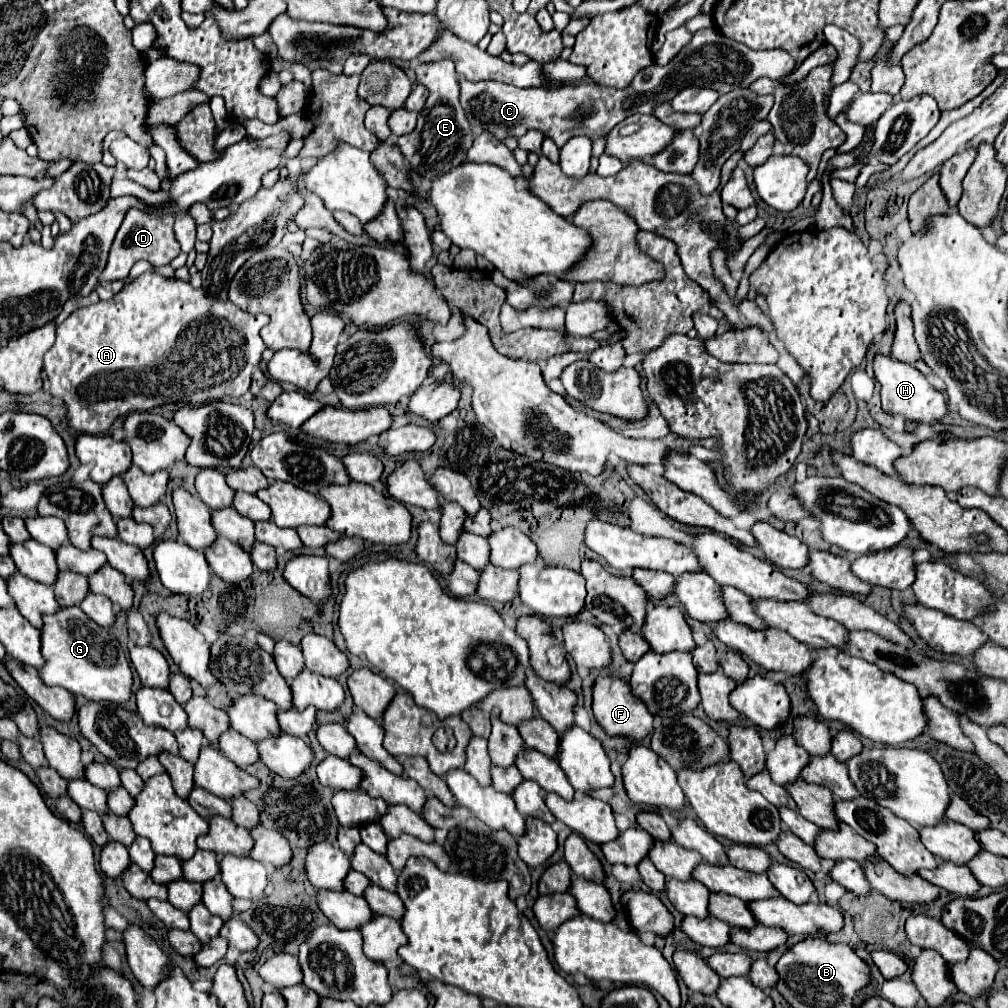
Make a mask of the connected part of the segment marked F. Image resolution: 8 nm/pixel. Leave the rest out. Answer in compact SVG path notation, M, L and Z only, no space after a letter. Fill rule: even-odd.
M602 676L594 684L594 704L592 704L596 722L604 728L608 736L624 736L632 740L644 740L652 734L652 714L646 710L642 700L638 700L634 694L630 694L628 682L614 678L614 676Z

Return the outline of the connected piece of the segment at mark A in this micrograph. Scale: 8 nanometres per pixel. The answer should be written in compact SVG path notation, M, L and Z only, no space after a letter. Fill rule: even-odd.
M140 274L138 278L134 278L132 282L124 284L124 288L112 298L112 300L100 300L98 304L92 306L84 306L74 310L58 328L56 328L56 342L54 346L44 354L44 370L48 374L50 380L50 394L64 400L66 406L66 422L70 428L74 428L76 432L82 434L104 434L110 430L110 426L126 414L132 412L146 412L152 410L156 406L162 404L170 404L170 402L178 402L178 404L190 404L190 406L200 406L212 400L232 400L232 398L240 398L242 394L248 392L250 388L250 376L254 372L254 368L260 362L260 356L264 352L264 342L260 338L260 328L264 324L268 324L268 316L266 314L246 314L240 308L236 308L230 302L212 302L210 298L206 298L206 294L202 290L194 290L188 282L176 280L176 278L164 278L160 274Z

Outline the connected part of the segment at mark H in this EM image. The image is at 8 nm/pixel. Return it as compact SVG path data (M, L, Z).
M876 354L874 356L874 374L876 380L882 384L880 396L882 396L882 410L884 412L898 412L908 420L914 422L926 422L926 424L934 424L938 422L946 412L948 412L948 404L942 392L938 392L912 364L906 364L902 360L896 360L892 356L884 356L884 354Z

